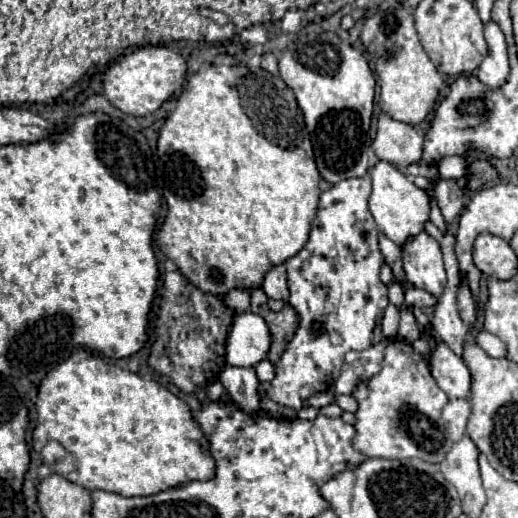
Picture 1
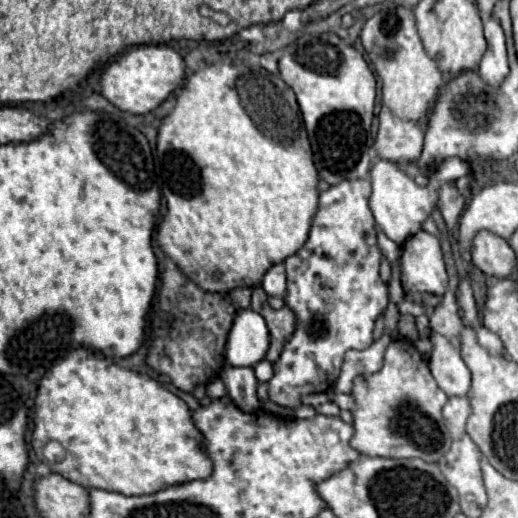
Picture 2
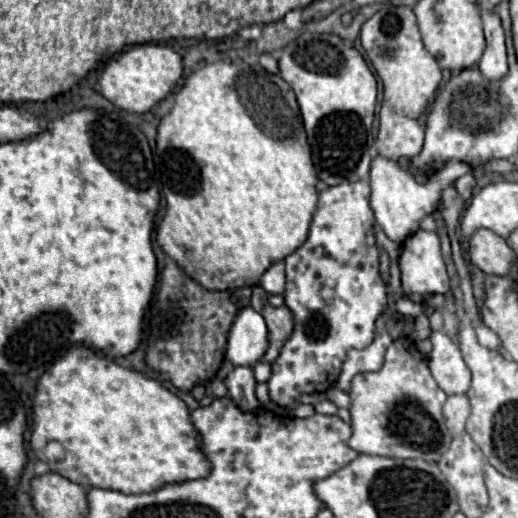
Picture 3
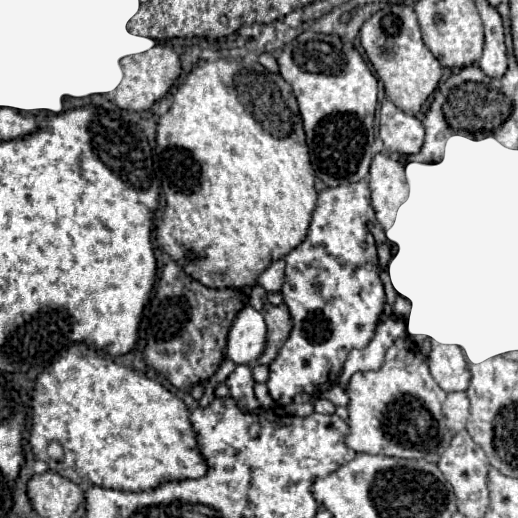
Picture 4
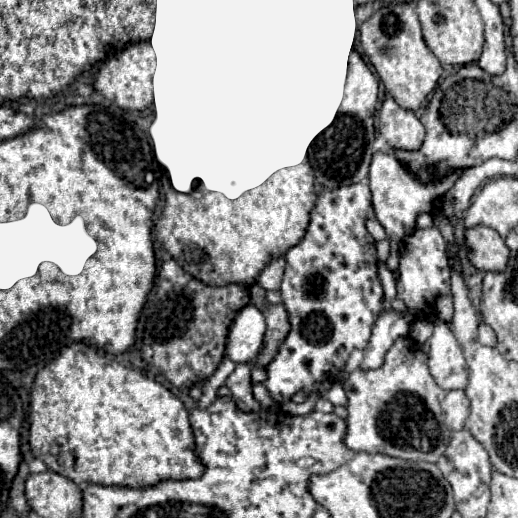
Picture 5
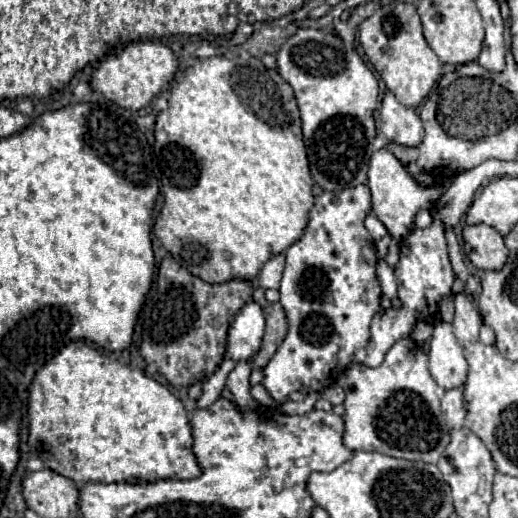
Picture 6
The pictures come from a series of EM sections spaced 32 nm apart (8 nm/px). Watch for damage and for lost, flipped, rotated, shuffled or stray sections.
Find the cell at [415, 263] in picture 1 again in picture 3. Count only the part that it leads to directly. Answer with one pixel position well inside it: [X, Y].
[423, 271]

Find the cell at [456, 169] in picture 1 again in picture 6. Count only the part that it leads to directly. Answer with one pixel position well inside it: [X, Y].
[395, 197]

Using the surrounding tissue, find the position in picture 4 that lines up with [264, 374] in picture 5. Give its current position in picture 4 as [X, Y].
[264, 374]

